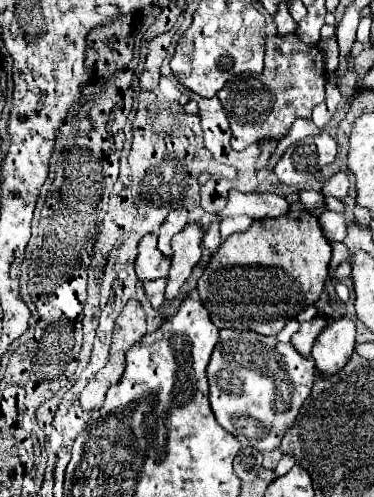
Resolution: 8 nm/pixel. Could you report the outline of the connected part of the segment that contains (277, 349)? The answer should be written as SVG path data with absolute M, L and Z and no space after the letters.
M220 330L220 340L212 352L208 364L208 384L210 384L210 406L212 412L242 446L252 446L262 452L276 450L282 442L282 434L290 430L294 418L316 380L316 366L312 358L306 358L294 350L292 344L282 344L274 336L260 336L250 330Z

